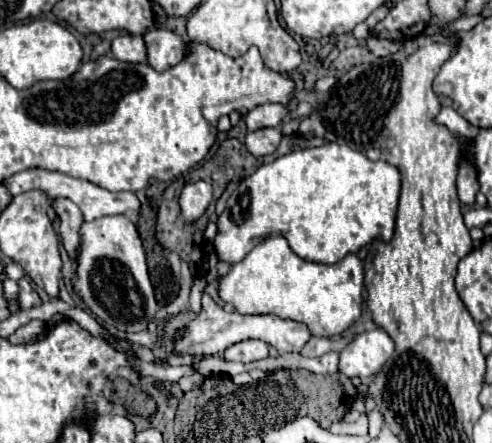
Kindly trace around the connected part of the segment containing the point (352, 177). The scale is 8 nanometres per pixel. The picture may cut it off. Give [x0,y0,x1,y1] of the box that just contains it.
[214,142,400,264]

